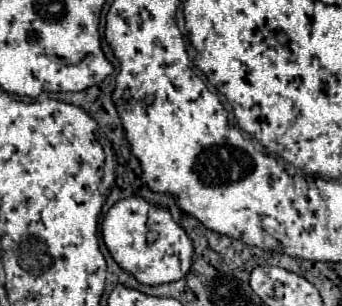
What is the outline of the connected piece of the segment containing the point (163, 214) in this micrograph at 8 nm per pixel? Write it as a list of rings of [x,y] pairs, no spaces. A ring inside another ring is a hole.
[[[128,197],[110,207],[102,221],[102,237],[112,259],[144,285],[162,285],[182,279],[192,265],[192,241],[186,231],[172,221],[166,209],[158,209],[142,197]],[[146,231],[156,231],[158,239],[150,245]]]

